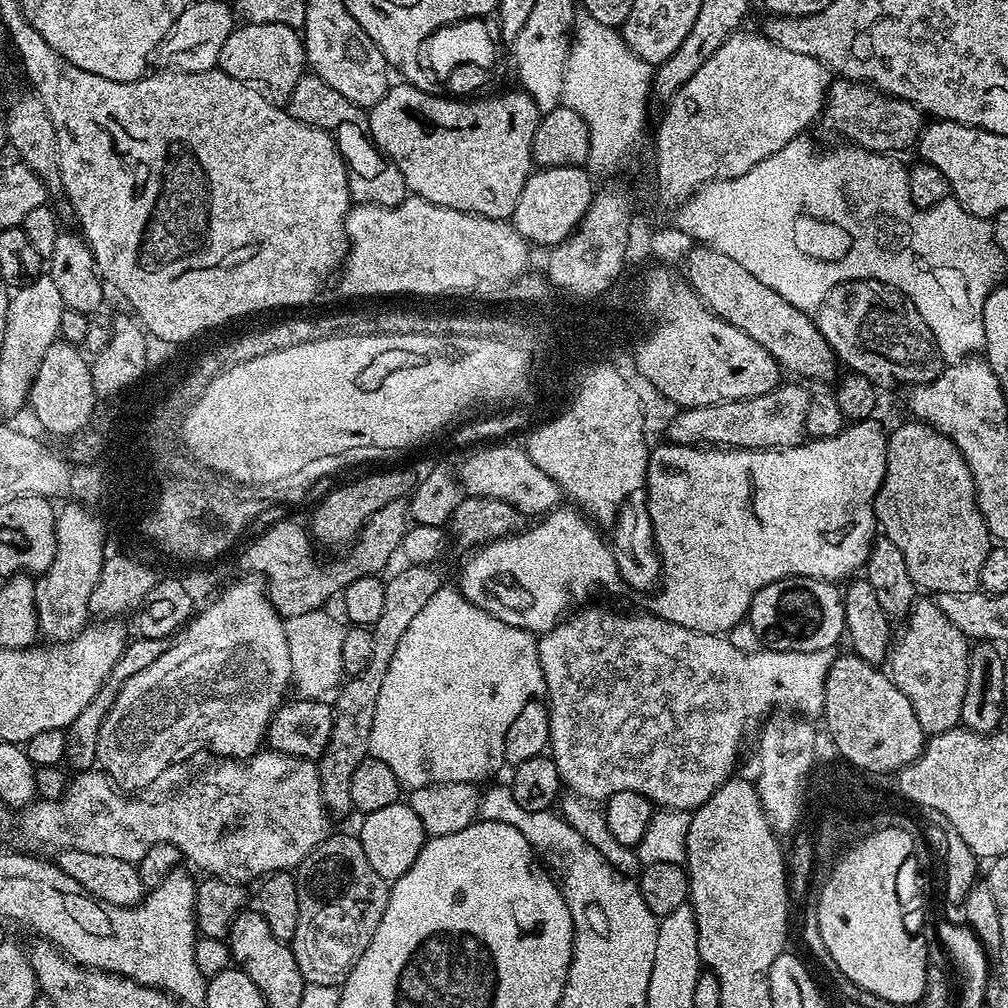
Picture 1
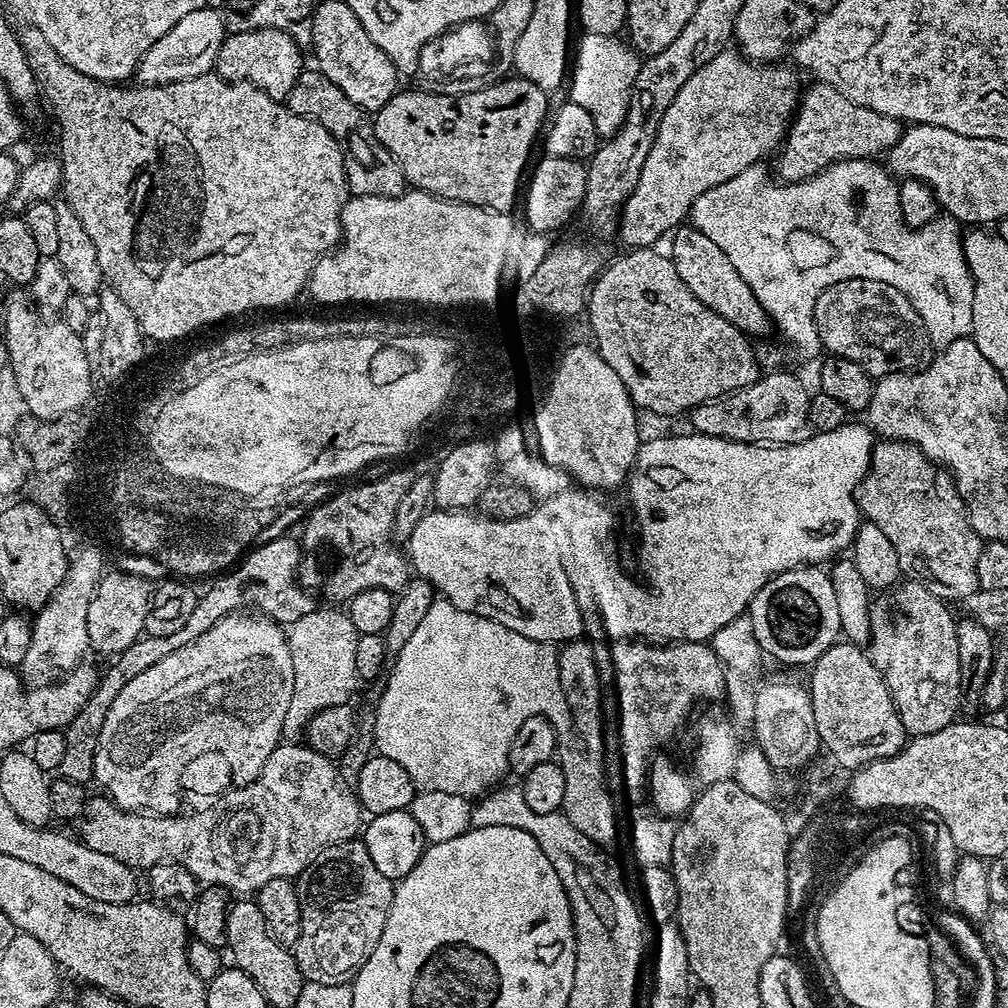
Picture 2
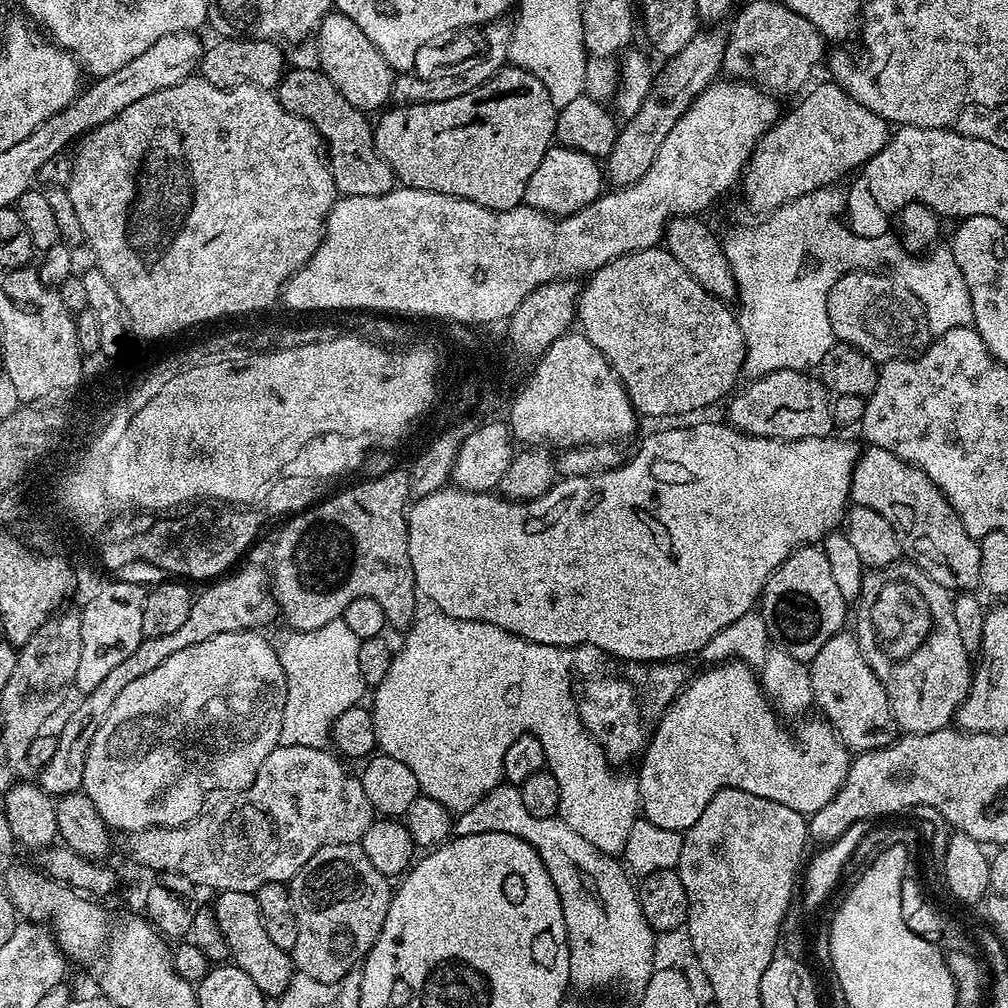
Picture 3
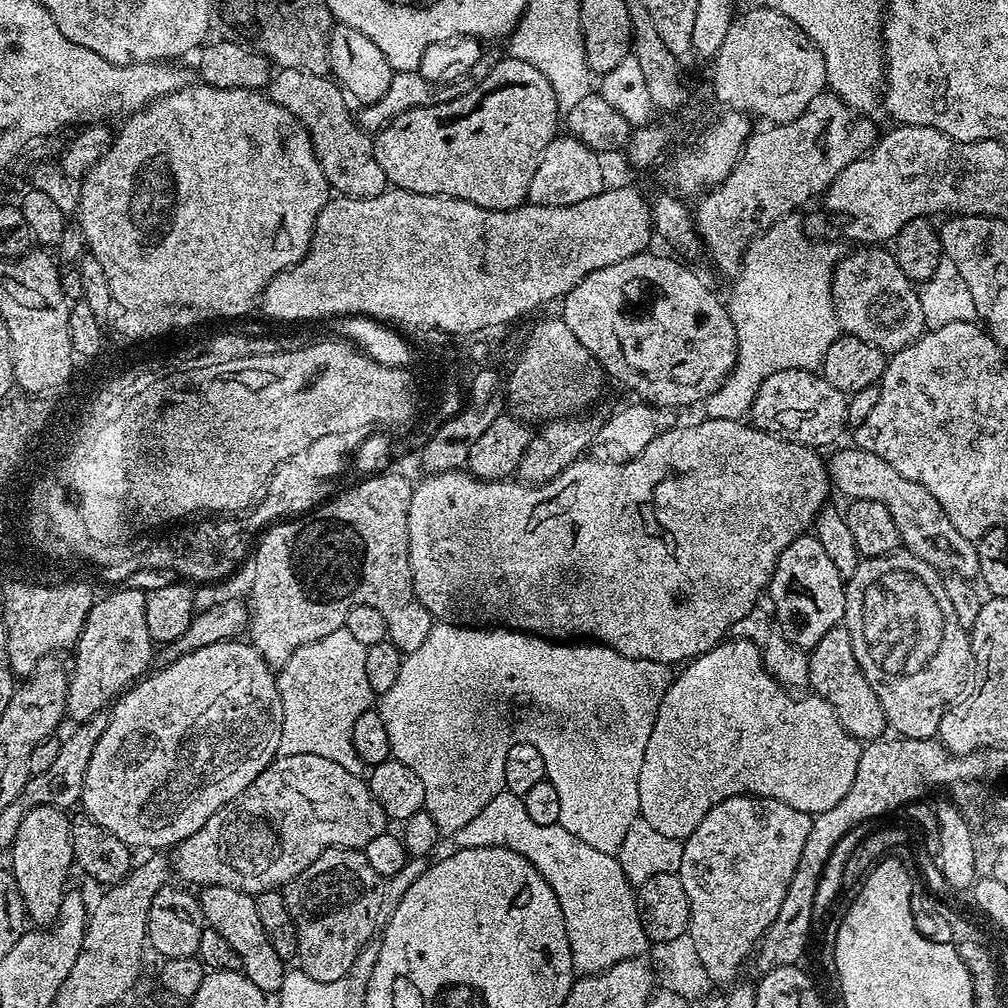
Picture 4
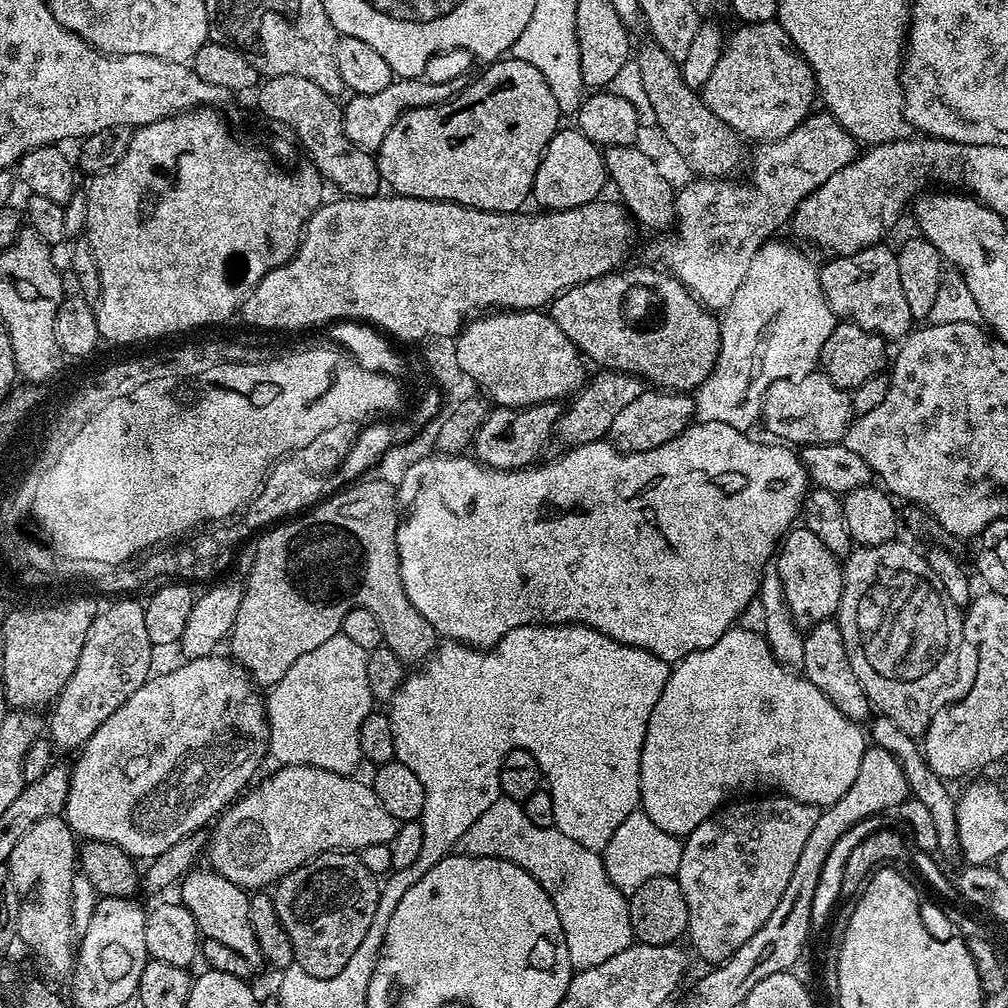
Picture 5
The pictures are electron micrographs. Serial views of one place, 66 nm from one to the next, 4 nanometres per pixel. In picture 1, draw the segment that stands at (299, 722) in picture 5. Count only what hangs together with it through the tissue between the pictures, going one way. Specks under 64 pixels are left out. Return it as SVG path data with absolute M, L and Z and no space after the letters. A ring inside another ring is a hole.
M327 609L311 611L307 614L289 616L285 619L284 629L287 636L287 648L290 650L291 670L293 685L305 699L319 699L324 693L331 693L340 683L344 676L344 663L342 662L342 641L345 629L339 627L337 622L327 613Z

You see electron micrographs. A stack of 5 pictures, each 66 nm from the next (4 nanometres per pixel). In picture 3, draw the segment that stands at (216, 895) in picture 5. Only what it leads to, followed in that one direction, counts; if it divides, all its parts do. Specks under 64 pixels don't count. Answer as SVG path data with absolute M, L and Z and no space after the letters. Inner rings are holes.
M230 890L219 893L215 898L214 911L231 963L241 968L254 981L254 986L258 986L264 997L279 998L290 986L294 975L294 961L289 953L278 950L276 943L266 935L266 926L262 926L262 914L258 910L255 895L242 890Z

